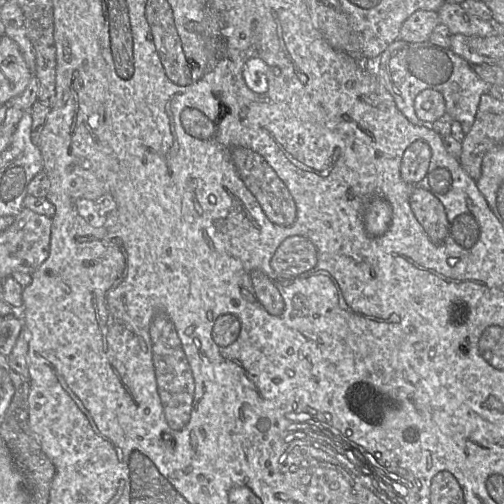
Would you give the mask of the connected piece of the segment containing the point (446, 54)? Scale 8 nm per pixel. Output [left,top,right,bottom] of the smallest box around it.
[373,39,491,135]

